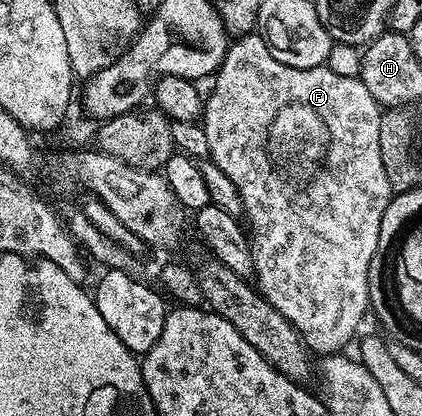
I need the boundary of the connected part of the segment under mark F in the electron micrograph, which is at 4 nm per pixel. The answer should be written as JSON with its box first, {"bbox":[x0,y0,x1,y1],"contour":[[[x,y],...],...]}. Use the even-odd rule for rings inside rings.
{"bbox":[202,34,393,354],"contour":[[[249,34],[233,39],[228,46],[228,53],[220,64],[219,72],[211,81],[212,93],[207,93],[204,102],[202,125],[207,137],[210,159],[217,164],[234,182],[244,207],[243,219],[252,241],[252,271],[254,284],[260,295],[300,331],[304,345],[313,354],[336,354],[352,340],[352,335],[360,328],[364,315],[369,315],[368,275],[370,274],[370,258],[374,258],[378,250],[378,230],[382,230],[382,214],[386,214],[386,206],[393,198],[390,178],[386,178],[386,166],[382,166],[382,146],[378,146],[378,130],[380,129],[380,113],[382,105],[372,97],[370,90],[358,78],[342,78],[342,74],[334,74],[327,66],[318,68],[295,68],[286,66],[270,54],[264,37]]]}

